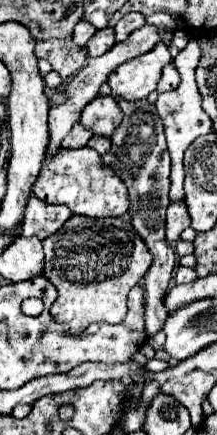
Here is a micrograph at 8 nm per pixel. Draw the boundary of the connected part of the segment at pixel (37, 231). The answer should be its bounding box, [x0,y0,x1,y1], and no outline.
[21,197,71,239]

